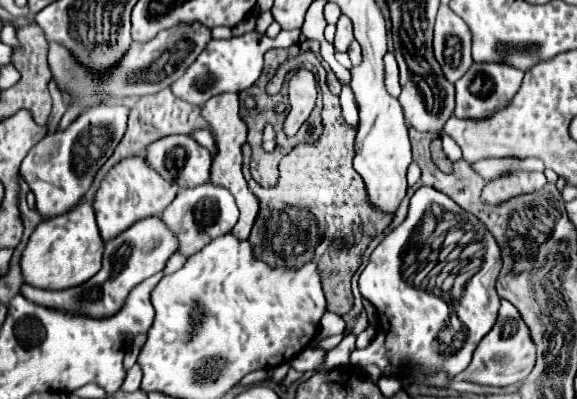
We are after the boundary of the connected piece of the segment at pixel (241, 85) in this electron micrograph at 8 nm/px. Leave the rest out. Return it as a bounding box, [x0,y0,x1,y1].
[170,29,302,105]

